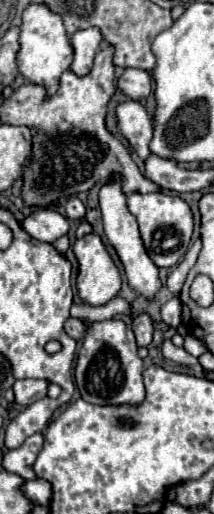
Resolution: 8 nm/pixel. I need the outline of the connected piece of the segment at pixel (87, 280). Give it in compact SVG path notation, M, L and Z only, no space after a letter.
M90 233L84 239L78 239L72 251L80 265L76 275L78 297L86 305L104 305L114 299L120 291L122 279L100 237Z

